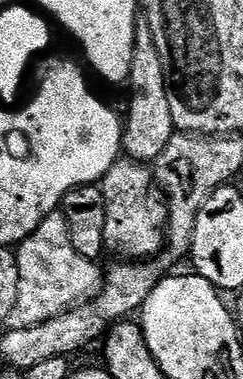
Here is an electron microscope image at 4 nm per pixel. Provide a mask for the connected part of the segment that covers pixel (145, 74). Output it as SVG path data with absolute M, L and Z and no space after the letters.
M145 22L139 23L134 35L134 53L132 54L132 70L128 81L130 88L130 105L124 112L122 130L122 148L131 160L153 162L164 154L164 146L176 134L172 122L172 109L168 106L168 90L164 86L164 62L160 62L160 50L156 50L156 38L152 38L152 30Z

